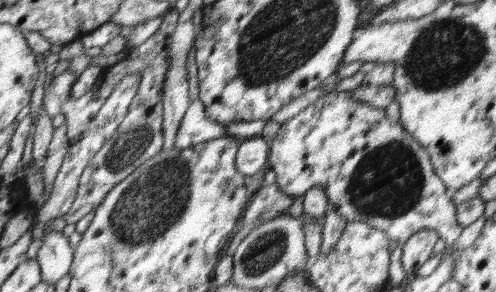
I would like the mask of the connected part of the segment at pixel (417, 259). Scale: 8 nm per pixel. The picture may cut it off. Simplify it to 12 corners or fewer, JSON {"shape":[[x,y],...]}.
{"shape":[[435,230],[407,239],[401,264],[406,276],[432,257],[439,239]]}

